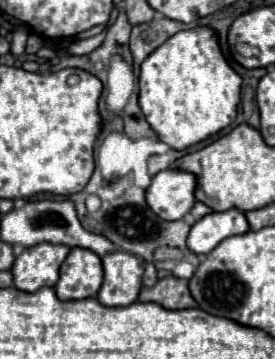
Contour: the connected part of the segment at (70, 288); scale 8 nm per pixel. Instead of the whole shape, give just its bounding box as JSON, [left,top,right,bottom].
[54,247,102,301]

